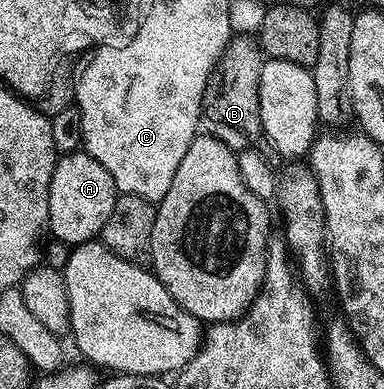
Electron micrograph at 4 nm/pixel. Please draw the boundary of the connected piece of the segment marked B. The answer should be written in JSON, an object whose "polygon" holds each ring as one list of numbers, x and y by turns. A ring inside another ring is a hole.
{"polygon":[[232,36,223,48,223,55,217,62,217,72,209,88,203,93,201,117,205,122,206,132,236,151,248,148,263,131,259,84,264,60,265,54,254,36]]}

